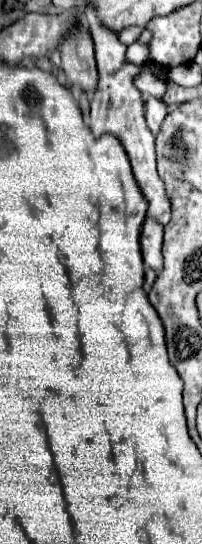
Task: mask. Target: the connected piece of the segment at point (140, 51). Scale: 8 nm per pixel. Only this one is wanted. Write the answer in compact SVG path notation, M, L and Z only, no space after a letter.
M133 42L133 44L127 48L127 60L129 60L131 64L137 64L137 66L147 64L147 44L137 44L137 42Z

